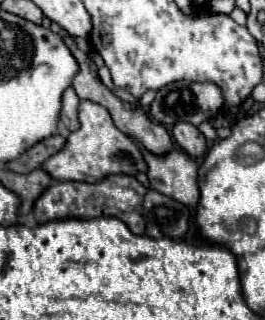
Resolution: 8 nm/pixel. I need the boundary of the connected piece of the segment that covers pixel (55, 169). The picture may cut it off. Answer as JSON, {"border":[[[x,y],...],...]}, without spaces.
{"border":[[[82,101],[80,109],[78,109],[78,117],[80,117],[80,129],[70,133],[66,139],[66,147],[62,151],[58,151],[56,155],[52,155],[42,165],[42,169],[46,173],[50,173],[58,181],[98,183],[106,175],[112,175],[112,173],[124,173],[124,175],[136,177],[140,173],[140,169],[144,173],[148,171],[140,147],[126,133],[122,133],[122,131],[118,131],[118,127],[114,127],[114,121],[110,119],[110,113],[106,111],[106,107],[102,107],[94,101]]]}

